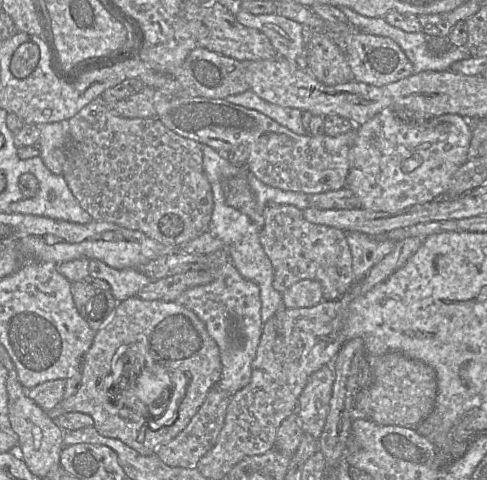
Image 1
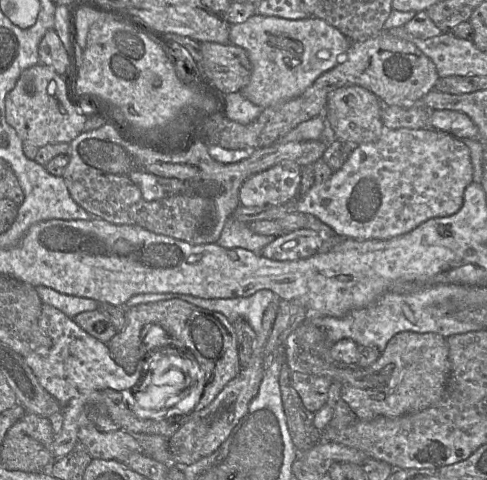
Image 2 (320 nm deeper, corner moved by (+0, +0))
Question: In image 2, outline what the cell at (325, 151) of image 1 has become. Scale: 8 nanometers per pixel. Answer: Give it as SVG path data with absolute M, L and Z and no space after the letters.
M283 161L249 177L239 191L239 202L246 207L277 206L293 200L299 191L302 167Z

